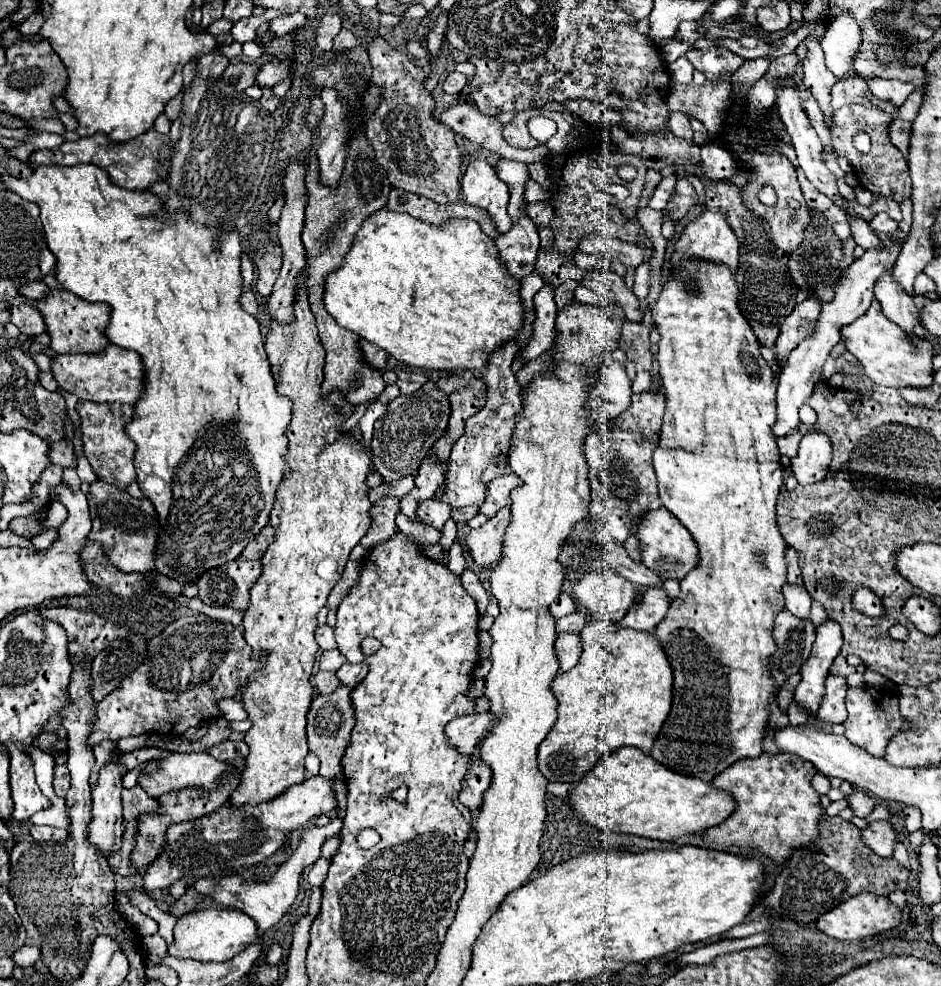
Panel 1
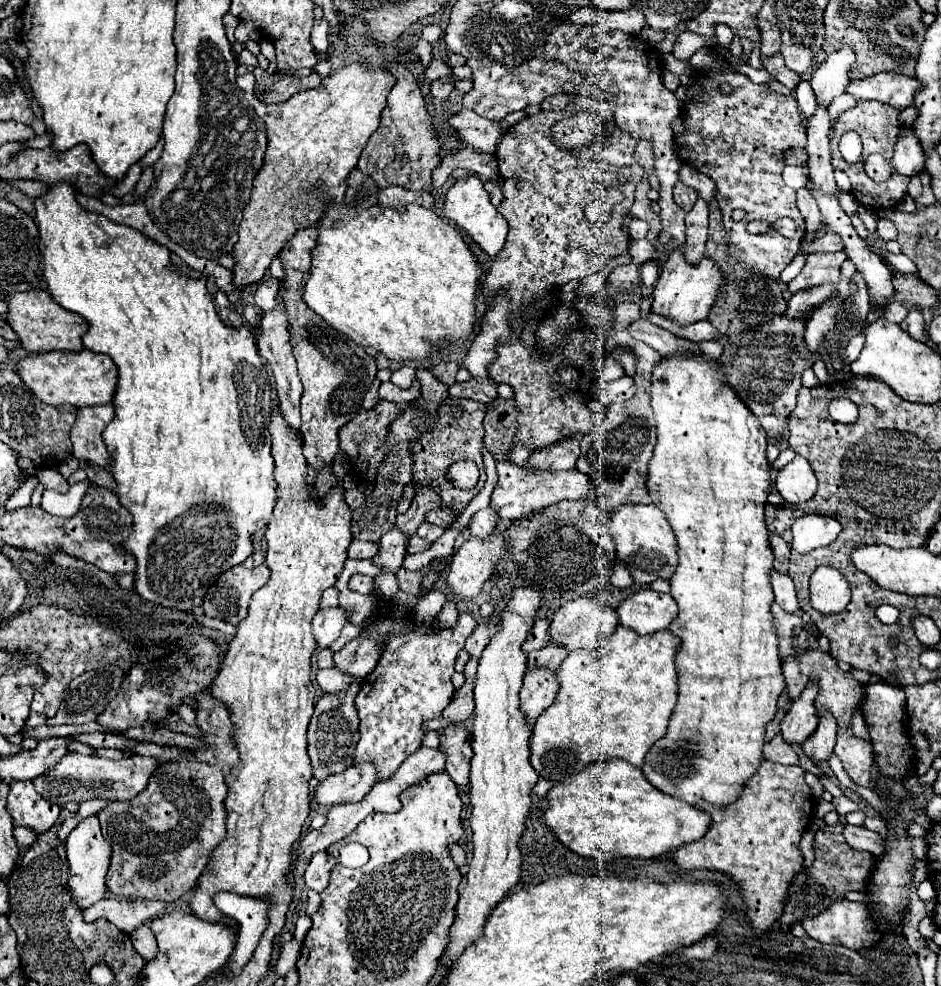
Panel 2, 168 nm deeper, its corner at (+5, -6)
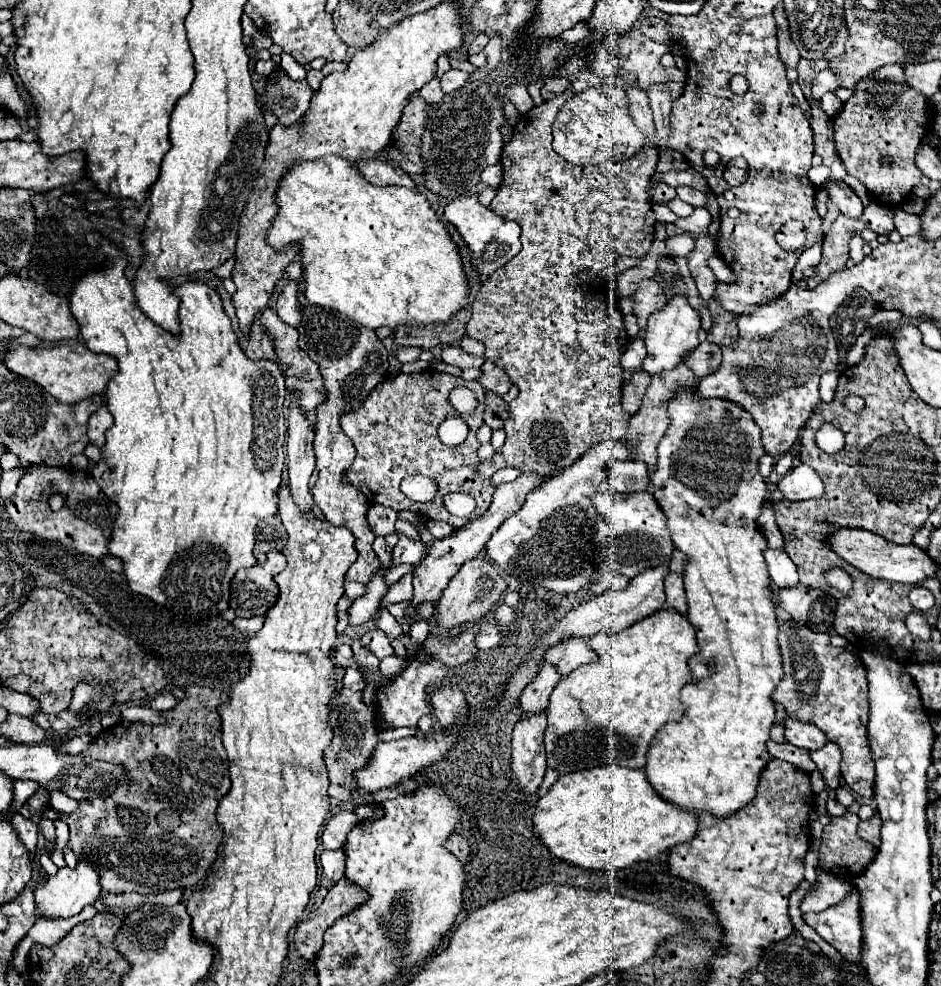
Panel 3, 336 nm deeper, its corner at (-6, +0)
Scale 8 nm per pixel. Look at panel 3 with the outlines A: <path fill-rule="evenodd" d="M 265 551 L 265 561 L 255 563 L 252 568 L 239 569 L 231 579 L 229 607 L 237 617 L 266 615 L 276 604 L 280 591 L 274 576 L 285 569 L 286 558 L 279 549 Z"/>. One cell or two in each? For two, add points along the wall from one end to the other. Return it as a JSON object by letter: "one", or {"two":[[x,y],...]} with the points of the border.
{"A":"one"}

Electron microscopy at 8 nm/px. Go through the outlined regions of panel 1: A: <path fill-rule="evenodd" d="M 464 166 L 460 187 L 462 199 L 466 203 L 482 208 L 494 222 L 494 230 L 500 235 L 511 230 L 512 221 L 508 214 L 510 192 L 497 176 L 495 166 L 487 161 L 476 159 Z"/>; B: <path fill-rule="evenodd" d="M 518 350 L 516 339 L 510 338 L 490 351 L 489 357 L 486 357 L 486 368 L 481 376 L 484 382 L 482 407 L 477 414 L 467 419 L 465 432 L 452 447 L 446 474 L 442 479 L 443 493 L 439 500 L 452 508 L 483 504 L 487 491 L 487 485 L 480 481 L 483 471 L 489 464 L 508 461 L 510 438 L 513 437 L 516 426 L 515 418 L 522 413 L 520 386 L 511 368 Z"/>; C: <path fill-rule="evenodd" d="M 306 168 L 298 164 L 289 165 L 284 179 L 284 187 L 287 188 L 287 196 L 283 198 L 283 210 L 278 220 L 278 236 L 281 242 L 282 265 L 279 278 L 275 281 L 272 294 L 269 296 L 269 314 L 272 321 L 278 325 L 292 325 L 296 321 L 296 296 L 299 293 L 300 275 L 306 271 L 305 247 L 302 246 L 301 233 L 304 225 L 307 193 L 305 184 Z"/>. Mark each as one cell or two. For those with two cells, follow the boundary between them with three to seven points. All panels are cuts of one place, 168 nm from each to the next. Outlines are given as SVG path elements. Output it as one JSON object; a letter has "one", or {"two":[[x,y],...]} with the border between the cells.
{"A":"one","B":"one","C":"one"}

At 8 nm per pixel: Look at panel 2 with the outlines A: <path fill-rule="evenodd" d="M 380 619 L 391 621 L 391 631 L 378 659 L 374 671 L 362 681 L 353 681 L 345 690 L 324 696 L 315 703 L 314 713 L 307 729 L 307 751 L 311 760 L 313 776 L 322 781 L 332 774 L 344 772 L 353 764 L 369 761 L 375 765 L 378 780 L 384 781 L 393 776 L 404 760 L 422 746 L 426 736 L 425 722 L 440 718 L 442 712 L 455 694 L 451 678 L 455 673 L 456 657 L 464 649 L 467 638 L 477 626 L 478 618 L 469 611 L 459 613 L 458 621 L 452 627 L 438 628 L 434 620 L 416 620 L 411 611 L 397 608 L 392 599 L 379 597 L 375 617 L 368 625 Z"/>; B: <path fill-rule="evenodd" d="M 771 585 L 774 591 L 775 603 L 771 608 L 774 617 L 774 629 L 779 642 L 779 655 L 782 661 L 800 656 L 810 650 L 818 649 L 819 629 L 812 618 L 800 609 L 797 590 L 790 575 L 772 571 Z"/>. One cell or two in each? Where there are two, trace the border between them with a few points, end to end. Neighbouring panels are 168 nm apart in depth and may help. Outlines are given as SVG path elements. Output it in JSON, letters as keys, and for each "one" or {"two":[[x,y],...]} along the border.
{"A":{"two":[[360,681],[354,698],[354,707],[358,719],[358,739],[353,752],[353,763]]},"B":{"two":[[775,603],[788,612],[800,610]]}}

